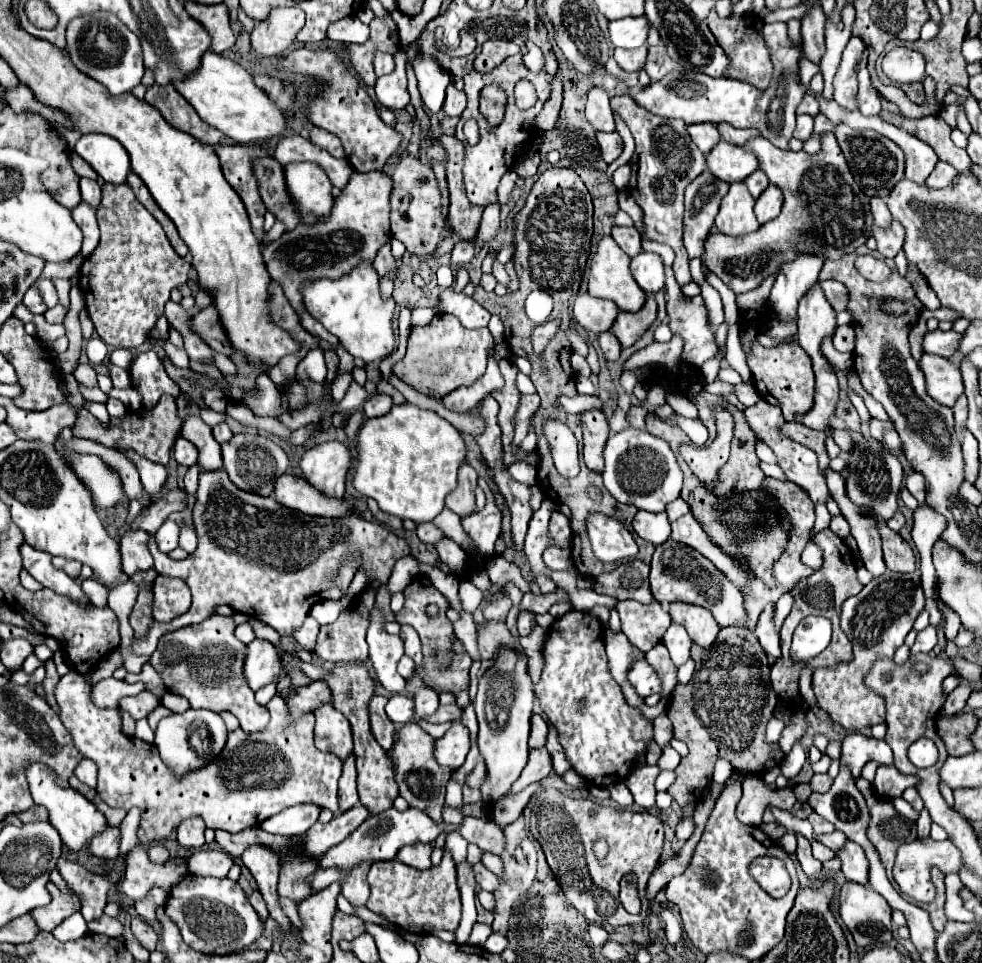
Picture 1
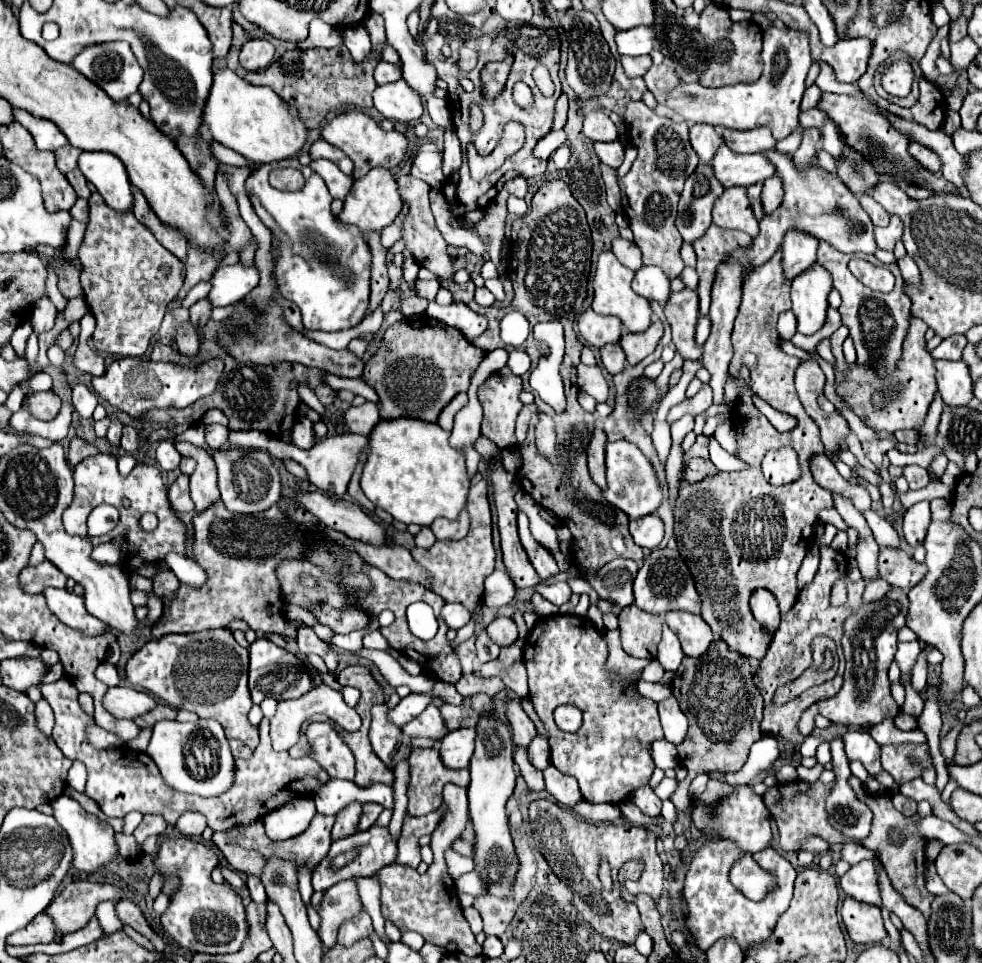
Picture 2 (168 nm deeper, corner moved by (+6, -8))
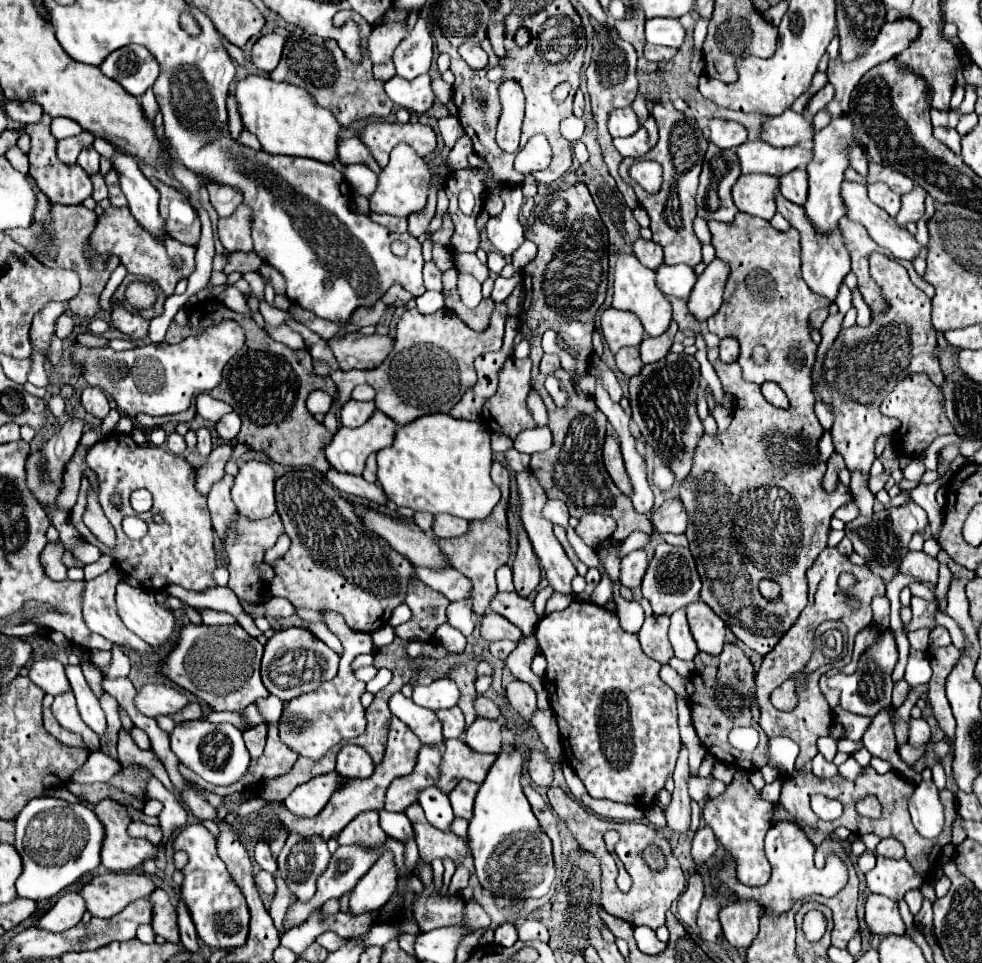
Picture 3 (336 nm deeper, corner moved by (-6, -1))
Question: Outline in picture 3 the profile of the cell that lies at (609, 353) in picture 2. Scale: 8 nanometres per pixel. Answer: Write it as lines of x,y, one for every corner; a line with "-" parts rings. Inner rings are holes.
632,347
620,349
620,351
616,353
616,365
618,365
618,369
620,369
624,375
628,375
628,377
638,375
640,369
642,369
642,361
640,361
638,349
636,349
636,347
634,347
634,349
632,349

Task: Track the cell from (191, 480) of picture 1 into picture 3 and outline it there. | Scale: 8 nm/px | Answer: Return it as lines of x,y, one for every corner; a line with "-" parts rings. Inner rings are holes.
206,427
198,429
198,443
196,443
196,449
202,453
202,455
210,455
212,451
212,443
210,443
210,431

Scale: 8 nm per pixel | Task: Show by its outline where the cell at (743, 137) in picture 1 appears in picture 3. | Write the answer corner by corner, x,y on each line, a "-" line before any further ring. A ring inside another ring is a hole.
784,111
778,117
768,117
762,125
760,139
774,147
792,147
814,137
814,125
802,113

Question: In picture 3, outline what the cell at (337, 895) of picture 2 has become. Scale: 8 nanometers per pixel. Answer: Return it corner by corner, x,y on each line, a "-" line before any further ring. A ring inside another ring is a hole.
384,851
370,871
358,881
350,895
350,913
376,911
388,903
398,887
398,869
392,851

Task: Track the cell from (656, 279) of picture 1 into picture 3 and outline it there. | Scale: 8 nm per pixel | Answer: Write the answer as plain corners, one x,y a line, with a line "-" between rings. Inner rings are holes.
662,265
656,271
656,283
664,295
688,299
696,283
696,273
688,265

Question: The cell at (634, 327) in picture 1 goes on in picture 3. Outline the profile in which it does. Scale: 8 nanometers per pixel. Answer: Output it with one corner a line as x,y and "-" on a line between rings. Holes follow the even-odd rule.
676,321
670,323
668,331
660,337
646,337
642,343
640,343
640,355
642,355
642,361
644,363
656,363
660,359
664,359
674,343
674,335
678,331
678,325

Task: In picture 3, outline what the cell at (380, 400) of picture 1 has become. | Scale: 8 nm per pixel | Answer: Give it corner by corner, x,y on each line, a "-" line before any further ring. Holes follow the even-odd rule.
350,399
340,411
340,423
344,427
360,427
360,425
364,425
370,419
374,409
376,407
374,407
372,401
370,403
360,403
360,401

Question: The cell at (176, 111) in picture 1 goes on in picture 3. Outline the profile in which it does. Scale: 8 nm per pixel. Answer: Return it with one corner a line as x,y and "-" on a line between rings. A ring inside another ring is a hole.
206,183
206,189
210,193
210,203
216,209
218,217
230,217
240,205
240,193
232,187
224,187
218,183

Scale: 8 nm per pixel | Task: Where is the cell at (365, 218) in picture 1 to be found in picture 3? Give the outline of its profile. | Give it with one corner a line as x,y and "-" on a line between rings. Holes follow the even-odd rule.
400,143
392,153
390,153
390,163
382,169
378,177
378,189
370,197
370,209
372,211
384,211
396,217
406,217
414,211
424,209
426,199
428,199
428,189
432,181
432,171
428,163
406,143

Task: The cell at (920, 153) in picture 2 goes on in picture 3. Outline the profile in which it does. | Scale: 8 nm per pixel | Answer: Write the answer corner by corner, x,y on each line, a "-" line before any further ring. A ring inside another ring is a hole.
934,127
934,137
938,141
942,141
946,147
950,147
952,151
960,153
960,135
956,129
946,129
946,127

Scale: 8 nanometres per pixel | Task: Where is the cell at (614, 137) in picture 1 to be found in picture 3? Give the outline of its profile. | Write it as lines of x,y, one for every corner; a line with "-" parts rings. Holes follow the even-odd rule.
640,127
640,131
636,131
630,137
614,139
614,147
620,151
622,157
642,157
642,155
646,155
650,151
648,131
644,127

